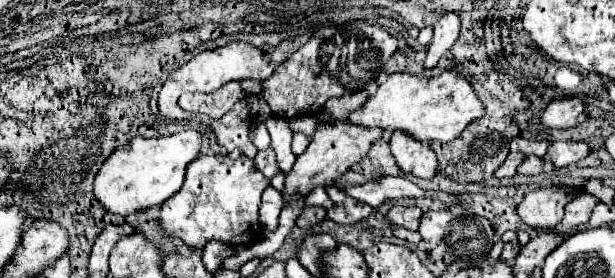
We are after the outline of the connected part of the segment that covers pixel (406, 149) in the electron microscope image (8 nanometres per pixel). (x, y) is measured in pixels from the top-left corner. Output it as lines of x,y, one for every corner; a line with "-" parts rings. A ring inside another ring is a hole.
392,133
390,149
396,157
398,167
404,173
412,173
422,179
432,179
436,175
438,161
428,145
422,145
412,137
406,137
406,133

